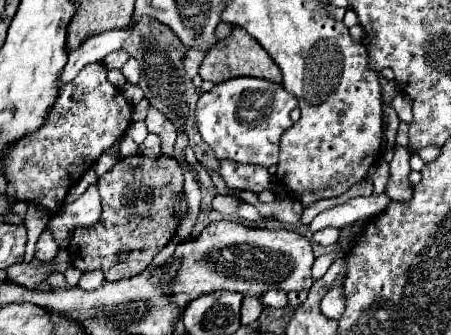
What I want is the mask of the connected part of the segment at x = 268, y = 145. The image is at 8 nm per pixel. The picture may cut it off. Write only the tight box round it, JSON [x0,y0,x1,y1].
[198,77,298,167]

